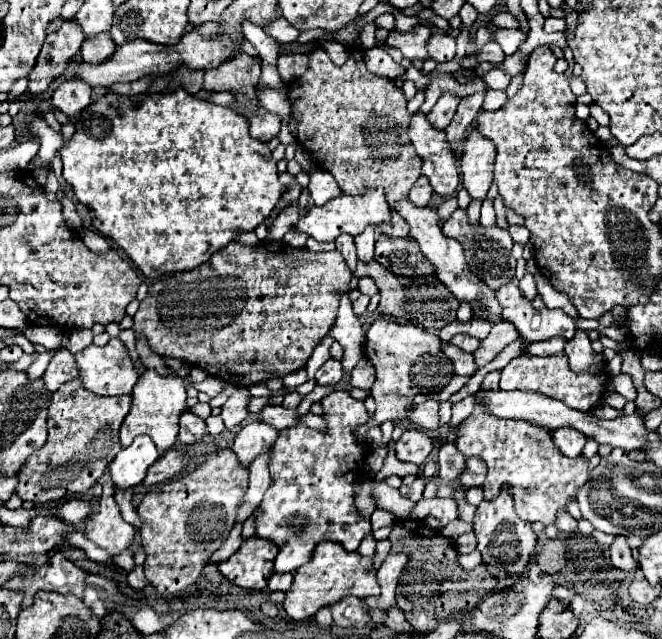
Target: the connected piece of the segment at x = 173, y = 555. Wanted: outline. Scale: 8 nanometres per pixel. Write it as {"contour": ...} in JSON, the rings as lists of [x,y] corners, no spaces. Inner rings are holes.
{"contour":[[[216,448],[204,454],[204,462],[192,472],[164,482],[160,490],[144,494],[138,506],[142,520],[138,530],[146,550],[144,574],[158,594],[178,594],[200,580],[210,556],[228,538],[246,490],[248,470],[236,462],[236,454],[230,448]]]}

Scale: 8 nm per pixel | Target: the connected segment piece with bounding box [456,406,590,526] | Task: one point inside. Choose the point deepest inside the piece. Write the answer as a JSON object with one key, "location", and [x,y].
{"location":[541,478]}

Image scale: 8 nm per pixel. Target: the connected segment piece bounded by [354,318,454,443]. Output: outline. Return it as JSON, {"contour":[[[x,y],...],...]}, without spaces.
{"contour":[[[378,318],[366,332],[366,358],[376,368],[376,382],[370,390],[376,402],[376,412],[372,420],[354,431],[358,442],[362,443],[371,427],[380,426],[384,420],[408,418],[408,410],[412,410],[416,394],[436,398],[436,394],[454,378],[454,366],[442,350],[442,340],[412,324],[396,324],[392,320]]]}

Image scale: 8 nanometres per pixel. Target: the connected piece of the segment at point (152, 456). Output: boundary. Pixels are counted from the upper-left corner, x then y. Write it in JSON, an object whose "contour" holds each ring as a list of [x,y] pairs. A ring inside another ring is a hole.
{"contour":[[[138,436],[128,448],[122,448],[110,464],[116,488],[132,488],[140,484],[146,470],[158,460],[158,450],[148,436]]]}

